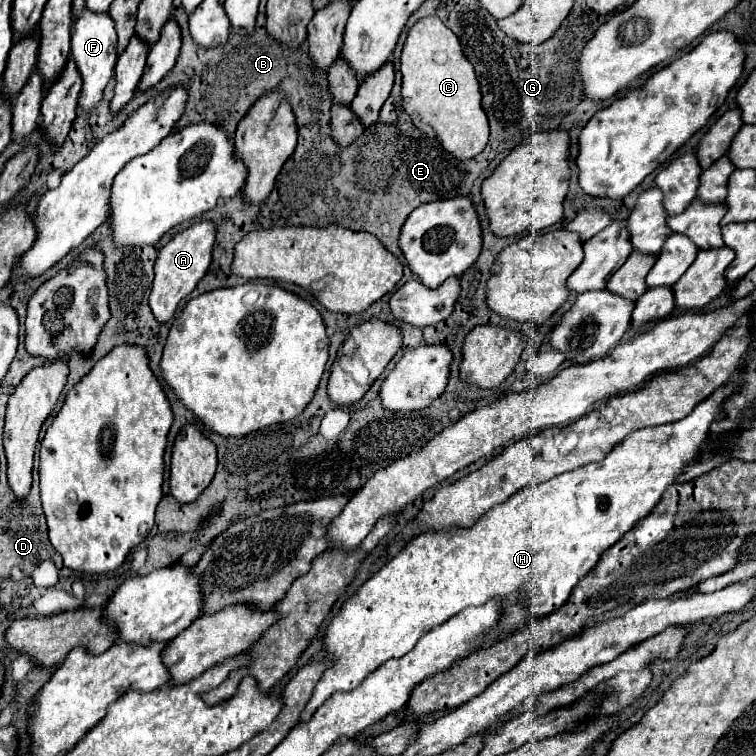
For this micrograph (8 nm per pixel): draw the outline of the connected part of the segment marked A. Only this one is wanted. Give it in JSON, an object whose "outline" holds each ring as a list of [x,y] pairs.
{"outline":[[[201,221],[177,233],[165,247],[159,249],[159,257],[155,261],[155,281],[149,297],[151,311],[155,313],[159,323],[165,323],[173,317],[179,301],[187,297],[195,289],[199,279],[205,275],[211,263],[213,241],[215,241],[215,225],[211,221]]]}

